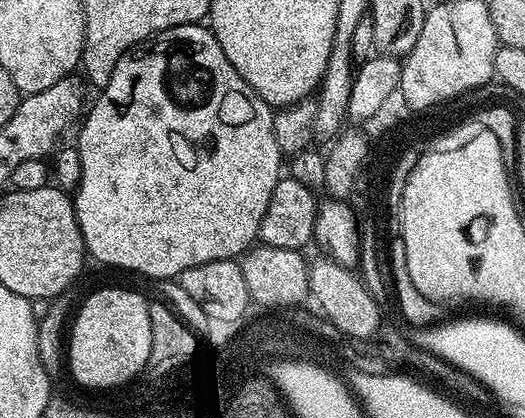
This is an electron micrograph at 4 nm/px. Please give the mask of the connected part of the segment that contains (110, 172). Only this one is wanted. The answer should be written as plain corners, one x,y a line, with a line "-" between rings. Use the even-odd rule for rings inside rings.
200,23
178,25
136,44
123,55
118,65
114,65
110,81
99,88
97,95
100,96
93,103
91,100
79,124
80,143
75,144
76,152
82,157
82,177
74,192
74,206
76,220
84,238
85,252
108,267
137,271
138,274
149,275
152,279
168,279
171,275
172,278
179,277
186,269
202,265
206,261
222,261
243,256
257,242
260,222
266,213
266,205
270,205
270,193
274,193
274,185
282,177
282,153
278,149
278,141
274,141
273,108
263,99
259,99
250,89
250,85
242,81
238,69
234,69
234,65
226,61
226,53
222,53
222,45
218,45
211,30

